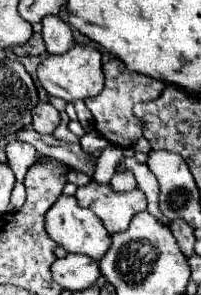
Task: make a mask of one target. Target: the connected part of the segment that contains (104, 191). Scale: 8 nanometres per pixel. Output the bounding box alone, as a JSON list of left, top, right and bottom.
[74,180,146,234]

